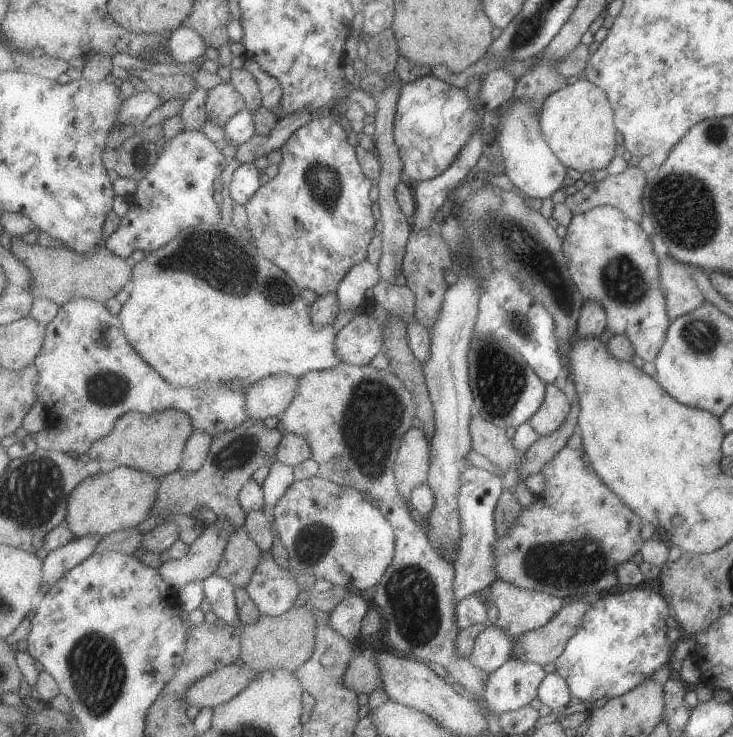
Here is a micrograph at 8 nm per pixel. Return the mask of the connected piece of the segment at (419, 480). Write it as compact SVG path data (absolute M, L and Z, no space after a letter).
M413 428L403 439L396 460L397 488L407 500L412 491L427 484L431 465L431 441L424 430Z

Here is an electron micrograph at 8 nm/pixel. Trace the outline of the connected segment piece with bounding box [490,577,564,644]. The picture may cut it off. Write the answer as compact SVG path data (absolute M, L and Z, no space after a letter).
M500 577L491 584L490 588L493 592L493 602L499 610L499 617L494 625L503 628L506 634L511 636L514 644L523 632L540 628L564 606L561 598L540 591L518 588Z

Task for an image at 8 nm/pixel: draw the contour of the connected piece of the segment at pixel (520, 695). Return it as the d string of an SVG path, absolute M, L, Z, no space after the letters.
M509 658L500 668L489 673L485 699L490 712L500 715L529 705L536 698L541 680L544 680L546 675L546 670L538 663Z

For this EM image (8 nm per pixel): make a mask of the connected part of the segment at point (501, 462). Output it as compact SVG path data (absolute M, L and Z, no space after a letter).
M473 415L469 431L473 449L498 466L503 475L510 469L516 469L519 472L524 453L514 448L512 439L506 435L505 428Z

